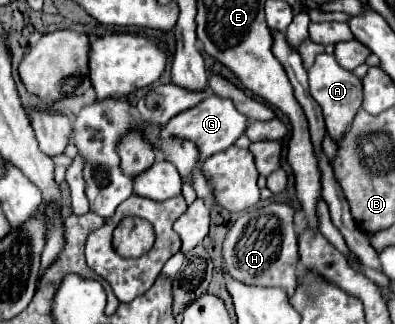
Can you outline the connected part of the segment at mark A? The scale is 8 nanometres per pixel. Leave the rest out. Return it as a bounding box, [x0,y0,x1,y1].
[308,54,362,142]

